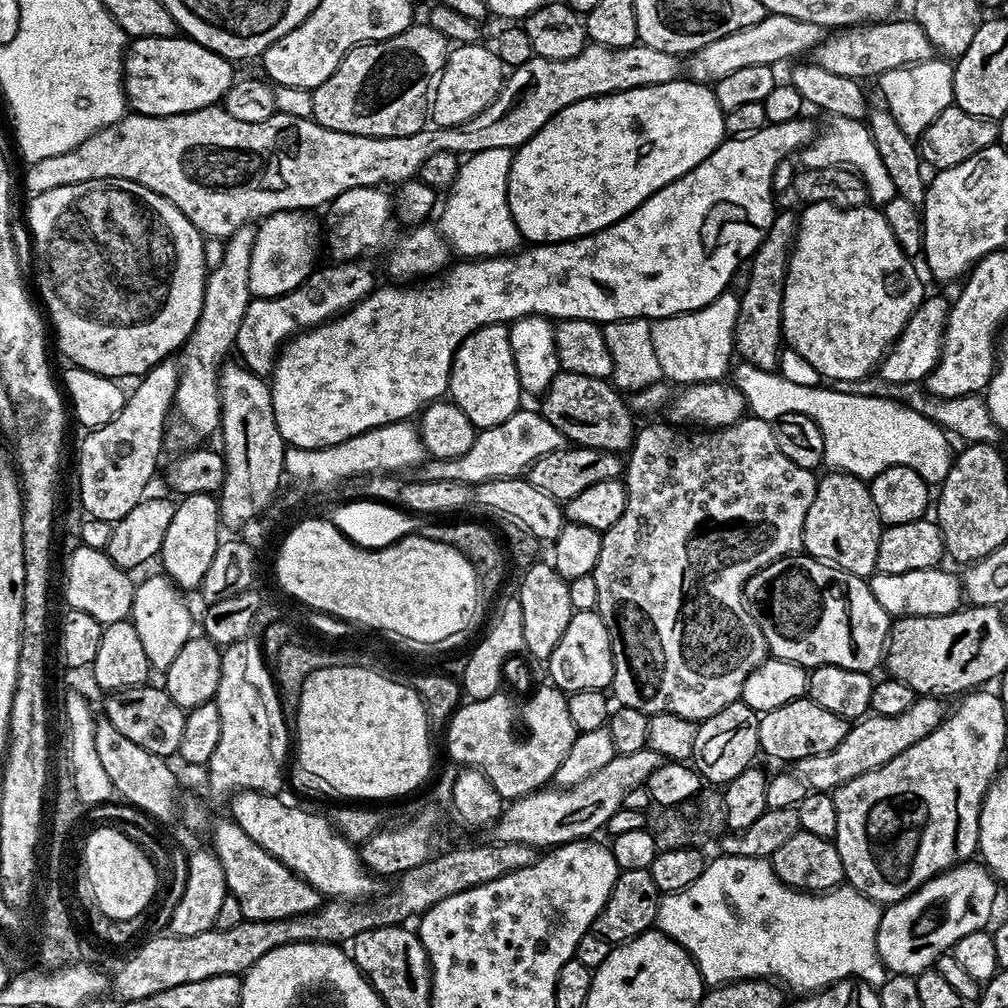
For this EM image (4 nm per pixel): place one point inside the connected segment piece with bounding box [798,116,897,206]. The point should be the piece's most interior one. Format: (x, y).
(846, 141)

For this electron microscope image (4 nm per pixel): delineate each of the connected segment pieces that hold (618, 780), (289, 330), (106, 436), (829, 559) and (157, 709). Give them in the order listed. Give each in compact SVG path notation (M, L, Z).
M645 746L642 750L634 750L634 754L617 754L602 766L602 770L594 770L594 774L569 788L545 786L527 796L519 796L501 812L494 825L495 839L499 842L522 842L537 850L547 850L572 840L595 837L595 832L599 828L601 831L608 819L624 807L626 794L645 787L650 774L661 763L662 757Z
M363 259L345 260L343 262L329 263L329 268L317 267L308 276L307 280L300 288L294 289L292 292L284 293L278 297L262 297L254 298L248 303L246 310L246 318L240 327L240 333L236 339L236 348L241 352L242 362L245 367L251 369L254 374L267 377L272 369L276 366L276 358L280 355L285 344L293 339L297 334L306 332L310 328L317 328L323 324L345 312L357 304L359 300L365 300L377 287L378 281L372 273L372 268Z
M175 359L161 360L159 364L139 377L133 392L127 393L122 410L110 422L100 428L94 428L83 433L84 441L80 444L80 453L76 456L76 480L80 483L80 504L87 515L93 520L105 520L107 524L126 518L134 506L138 506L145 499L148 483L156 472L156 463L160 460L160 448L166 444L166 425L170 420L170 409L176 399L176 387L180 381L182 371Z
M828 470L825 473L825 476L821 475L817 479L814 502L810 502L810 510L806 510L804 539L802 541L803 551L807 555L813 556L815 560L832 565L833 568L840 568L843 572L867 578L876 571L878 542L882 531L882 521L870 498L868 484L860 477L852 476L848 472Z
M148 687L124 688L120 692L105 695L103 715L112 723L114 730L122 734L122 738L142 746L142 750L150 750L150 754L160 757L175 757L180 751L182 730L186 730L185 709L179 708L163 687Z

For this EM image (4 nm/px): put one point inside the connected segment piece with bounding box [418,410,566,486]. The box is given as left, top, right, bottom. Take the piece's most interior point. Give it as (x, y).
(506, 450)

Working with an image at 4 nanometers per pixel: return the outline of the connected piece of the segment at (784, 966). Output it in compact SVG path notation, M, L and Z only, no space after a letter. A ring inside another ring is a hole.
M717 855L717 860L709 859L705 863L702 874L677 892L661 895L655 927L664 935L670 937L678 946L682 946L690 954L692 961L698 966L700 976L705 985L719 986L732 984L735 980L755 980L757 978L775 978L785 989L793 988L796 994L811 994L821 991L830 984L837 984L840 980L858 979L866 984L879 986L888 979L890 973L881 960L876 956L876 935L878 934L878 922L880 921L881 905L875 904L870 898L863 896L857 888L841 886L827 892L801 892L798 888L791 888L789 884L783 884L774 874L771 863L765 858L746 858L745 856Z

